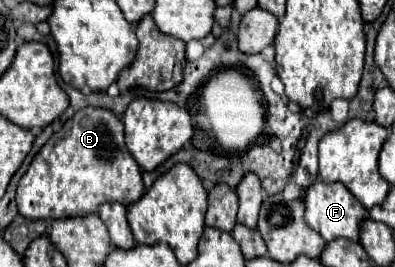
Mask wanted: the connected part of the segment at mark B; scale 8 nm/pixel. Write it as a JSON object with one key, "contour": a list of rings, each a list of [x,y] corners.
{"contour":[[[86,106],[36,154],[18,184],[16,202],[18,212],[28,220],[56,220],[94,214],[104,202],[128,206],[140,200],[142,194],[142,170],[126,150],[124,122],[110,110]]]}

